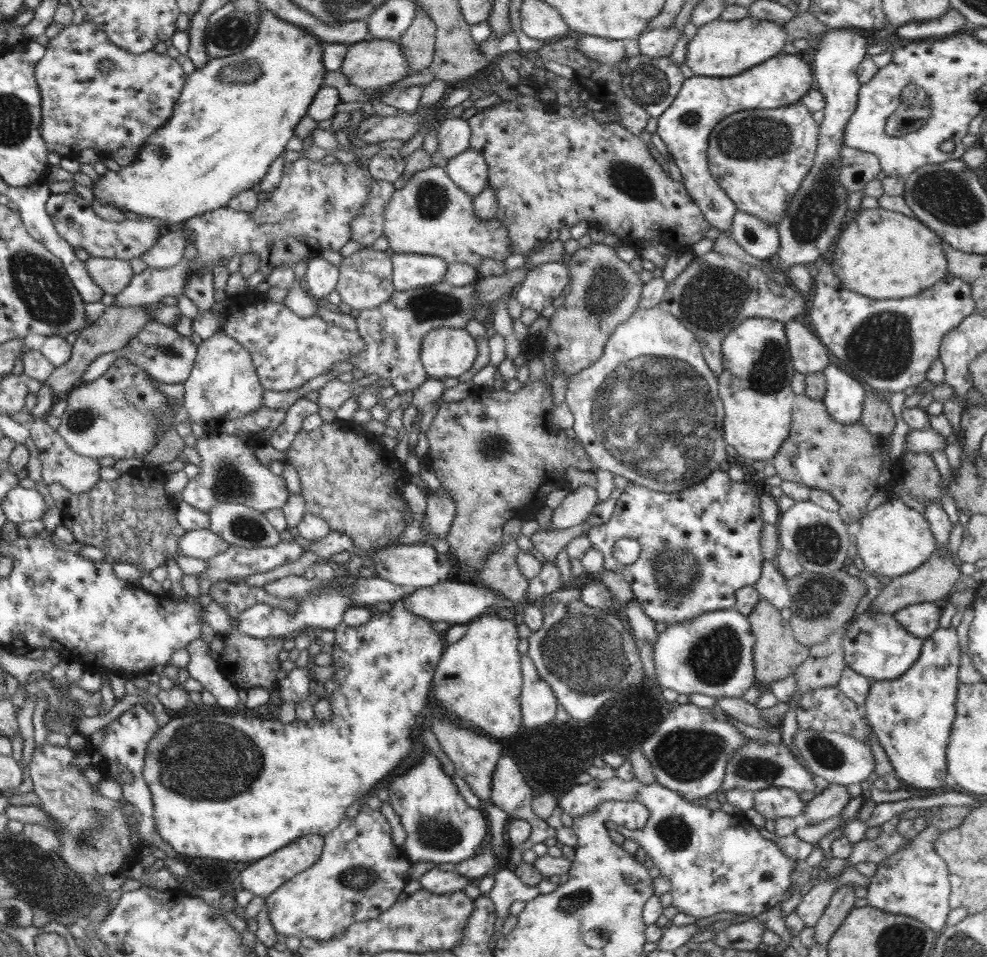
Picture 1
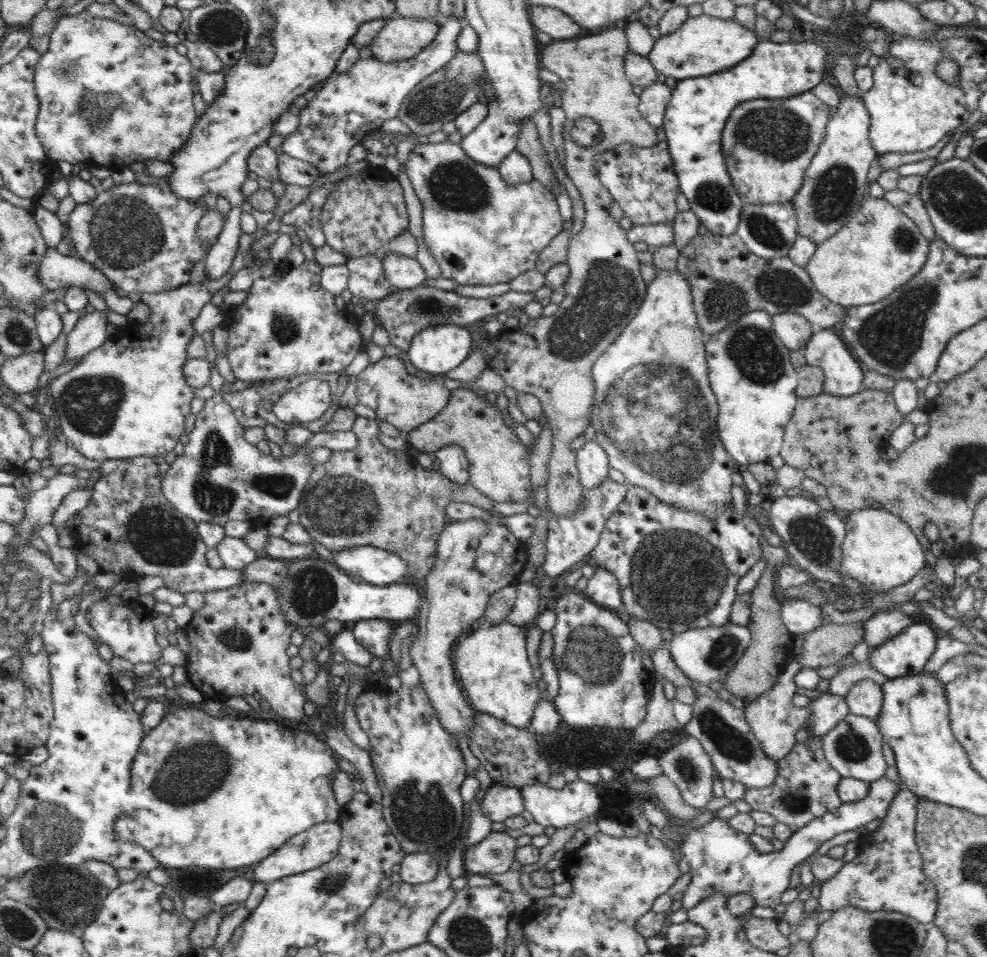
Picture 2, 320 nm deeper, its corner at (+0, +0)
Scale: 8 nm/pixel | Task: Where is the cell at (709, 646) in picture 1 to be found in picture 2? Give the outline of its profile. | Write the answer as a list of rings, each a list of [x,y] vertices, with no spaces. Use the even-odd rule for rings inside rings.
[[[728,622],[722,627],[710,626],[674,633],[672,639],[668,641],[668,645],[673,661],[686,674],[688,679],[693,680],[693,683],[706,685],[718,692],[724,687],[726,675],[740,660],[751,640],[752,635],[747,626]]]

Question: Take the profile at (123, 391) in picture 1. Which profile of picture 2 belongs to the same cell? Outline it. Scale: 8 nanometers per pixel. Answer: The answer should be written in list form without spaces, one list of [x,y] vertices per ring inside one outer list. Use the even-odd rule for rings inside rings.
[[[209,280],[201,283],[188,282],[164,292],[140,294],[141,300],[150,309],[147,321],[136,334],[142,346],[114,348],[114,338],[108,339],[103,346],[82,357],[70,372],[50,382],[49,393],[54,399],[52,406],[60,436],[72,443],[86,458],[99,461],[164,457],[172,452],[184,433],[186,416],[191,414],[190,403],[195,398],[194,389],[186,384],[182,376],[182,365],[188,360],[186,348],[195,335],[193,320],[218,290],[214,280]]]

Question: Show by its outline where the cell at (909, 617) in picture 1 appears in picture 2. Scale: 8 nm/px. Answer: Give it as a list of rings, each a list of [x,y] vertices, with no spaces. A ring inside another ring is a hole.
[[[880,611],[864,622],[864,636],[869,648],[876,648],[888,639],[895,637],[902,629],[914,623],[914,615],[902,611]]]

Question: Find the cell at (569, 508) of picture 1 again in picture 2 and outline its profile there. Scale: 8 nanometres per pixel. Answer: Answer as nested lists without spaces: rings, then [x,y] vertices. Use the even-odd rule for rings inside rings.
[[[586,441],[575,451],[578,478],[584,490],[596,488],[609,476],[609,458],[606,451],[595,441]]]

